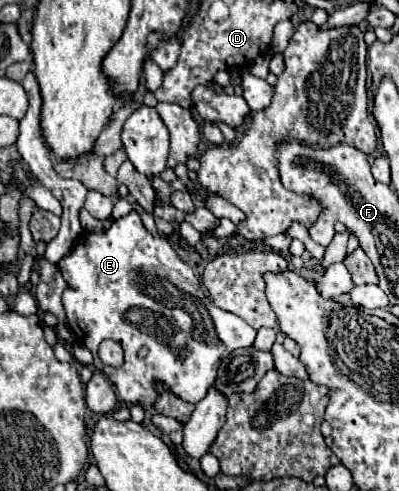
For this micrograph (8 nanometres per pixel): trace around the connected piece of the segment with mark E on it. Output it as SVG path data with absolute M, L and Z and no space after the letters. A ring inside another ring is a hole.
M136 211L114 221L114 225L104 233L80 235L74 249L58 263L58 269L68 283L68 289L62 293L62 303L70 329L74 331L76 339L92 351L94 367L110 377L118 389L118 395L126 403L154 405L160 397L156 381L164 383L176 397L198 403L212 387L220 361L234 349L252 347L256 339L256 331L244 319L210 303L210 299L200 289L200 281L196 279L194 271L178 257L168 237L152 235L142 225ZM104 339L114 339L122 345L122 367L108 367L100 361L98 345Z

